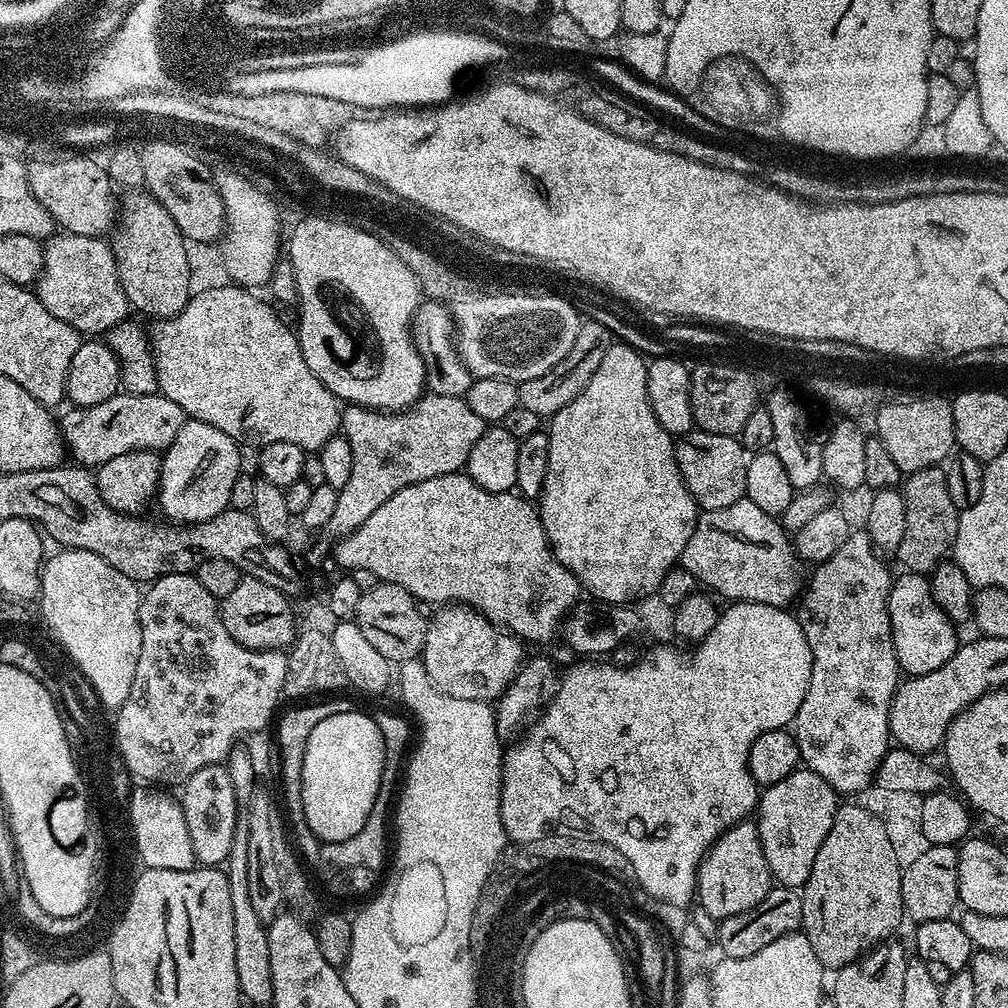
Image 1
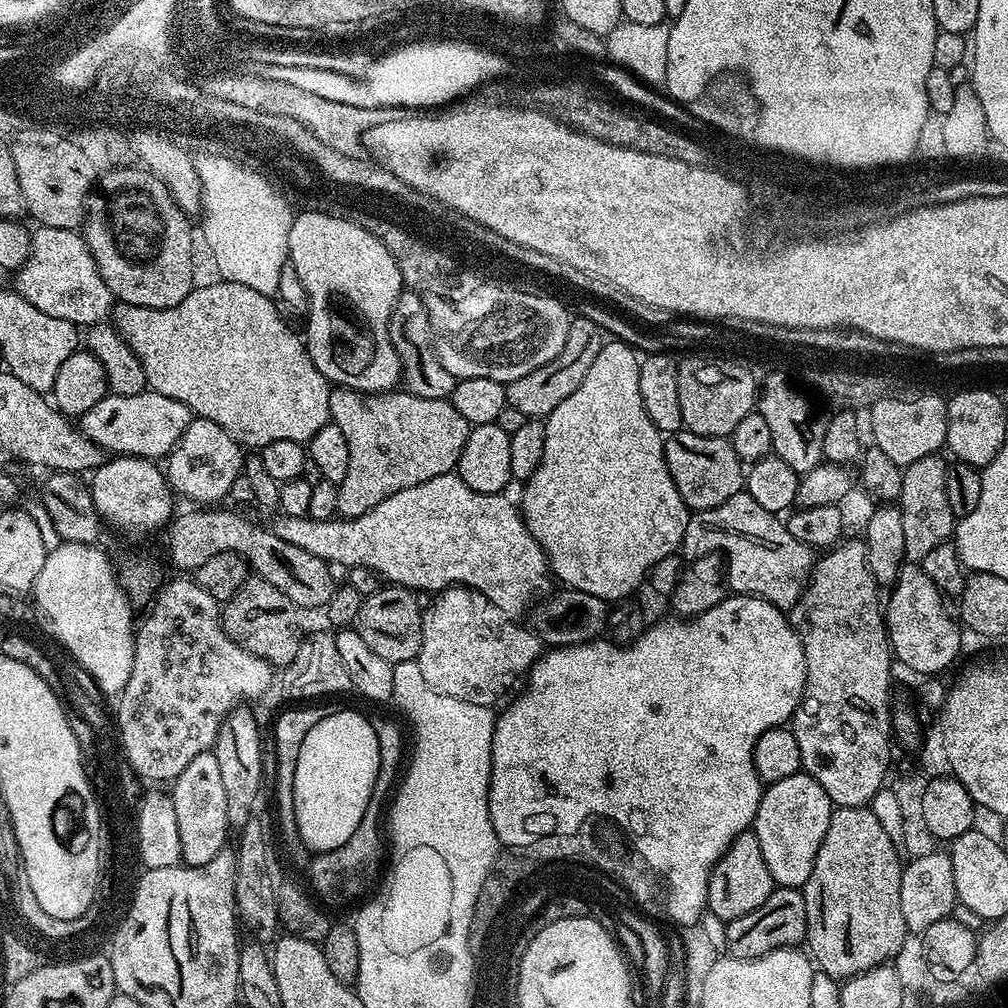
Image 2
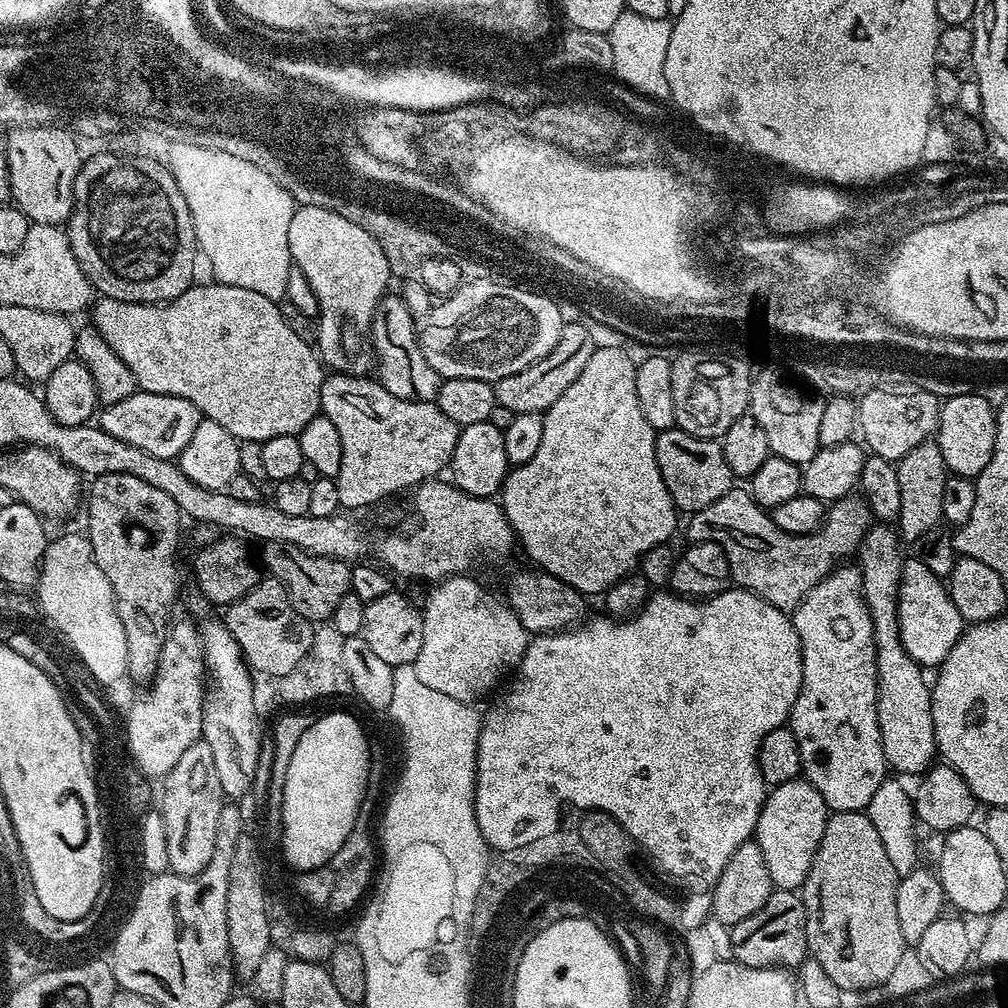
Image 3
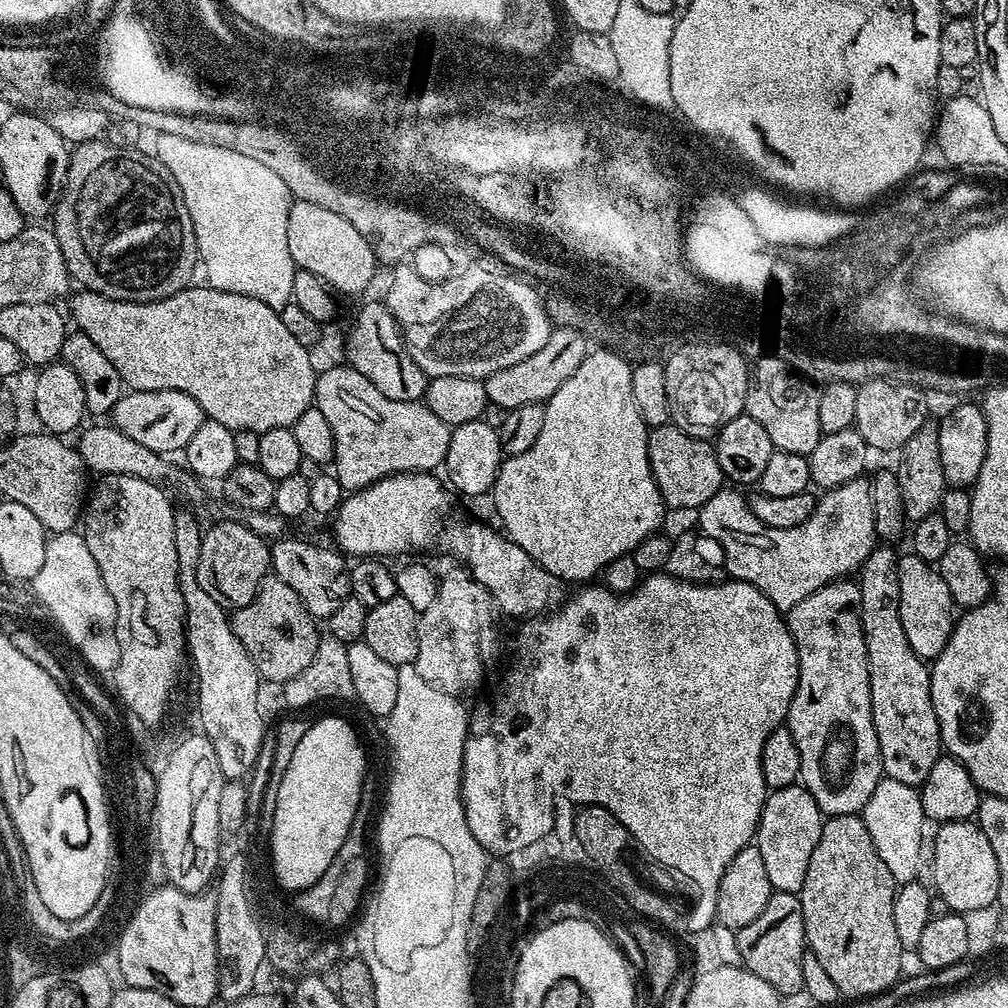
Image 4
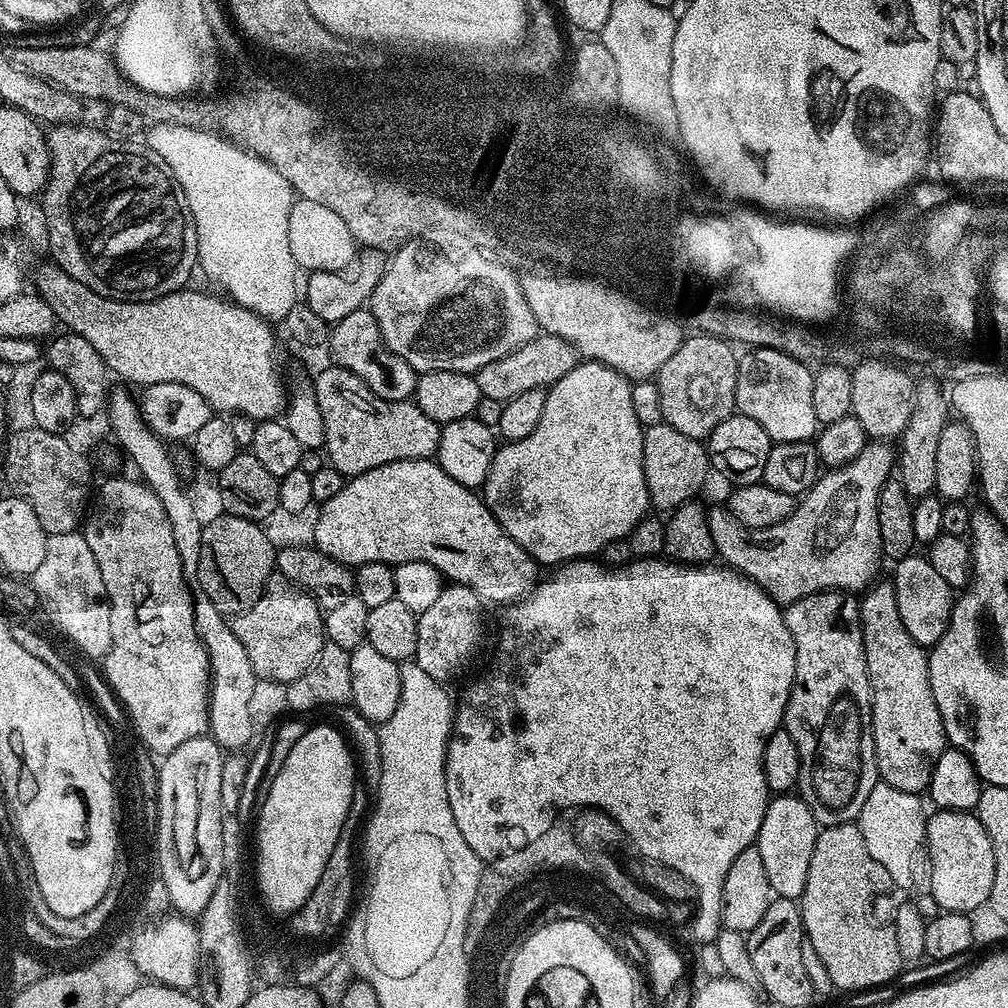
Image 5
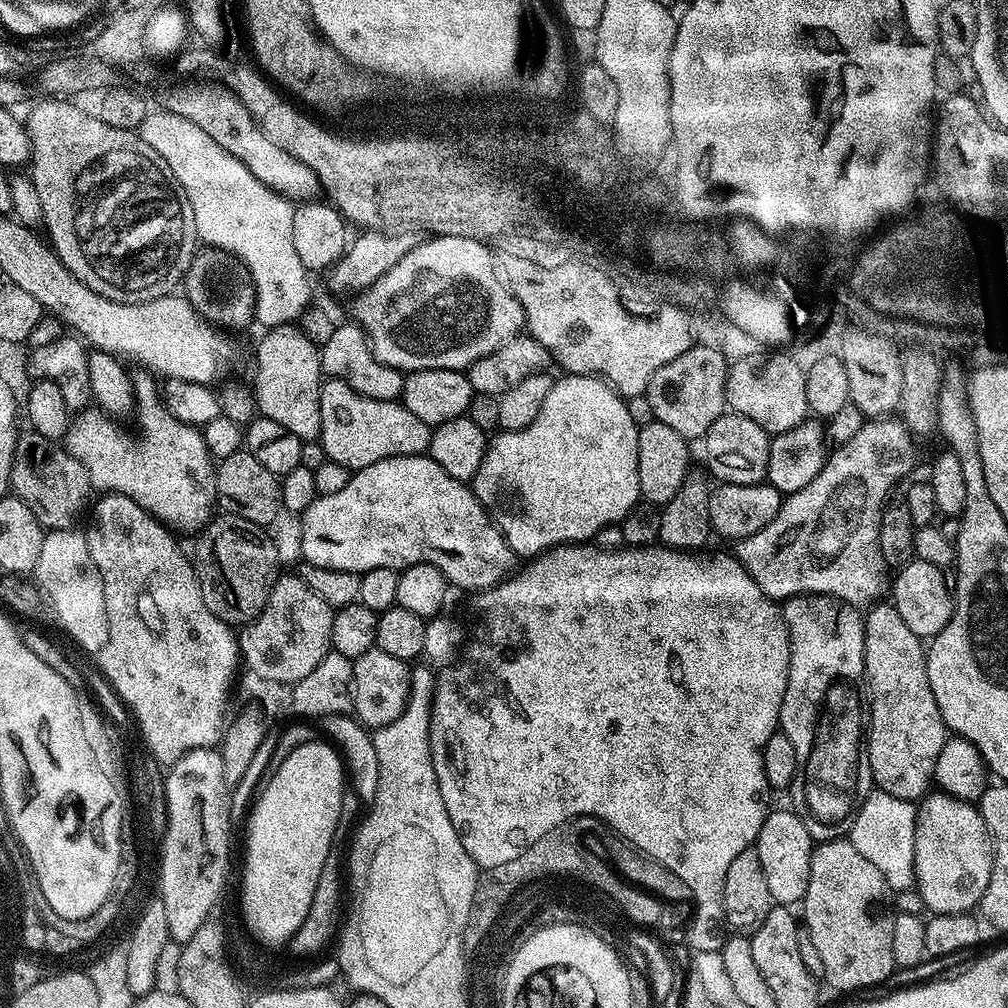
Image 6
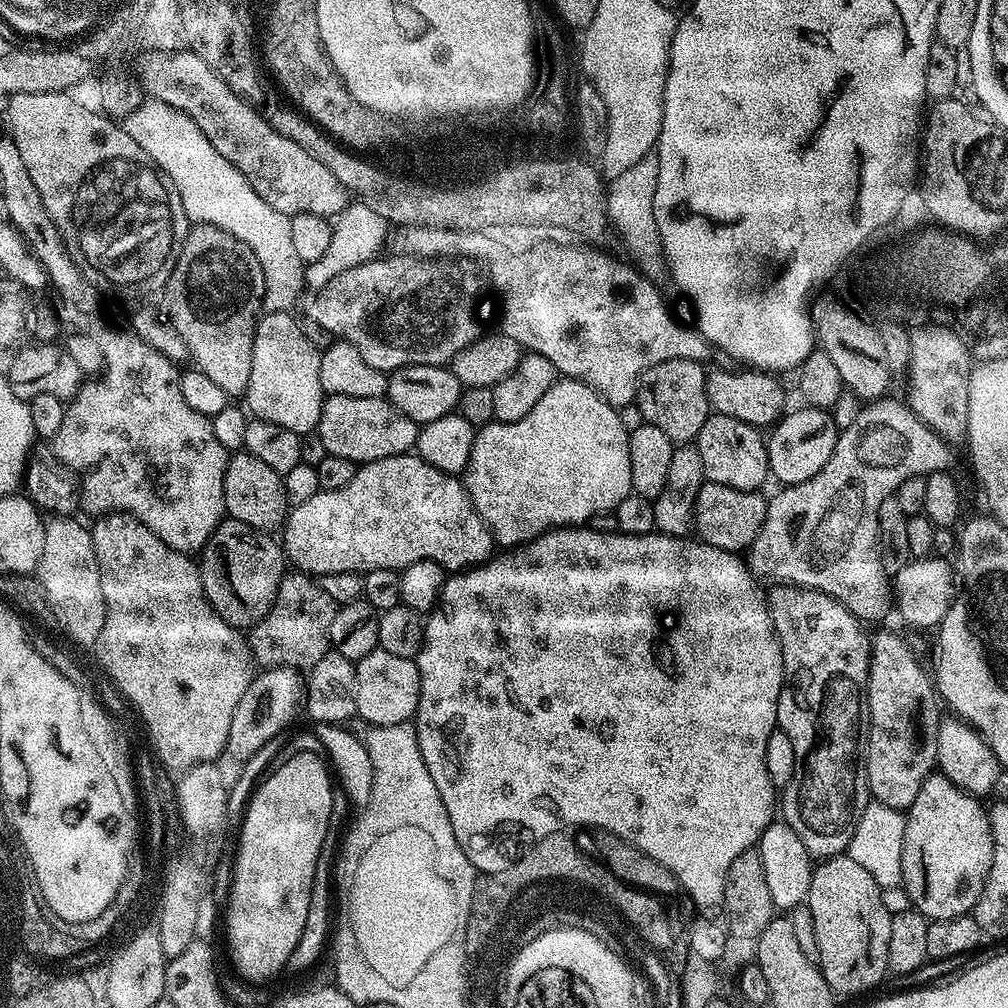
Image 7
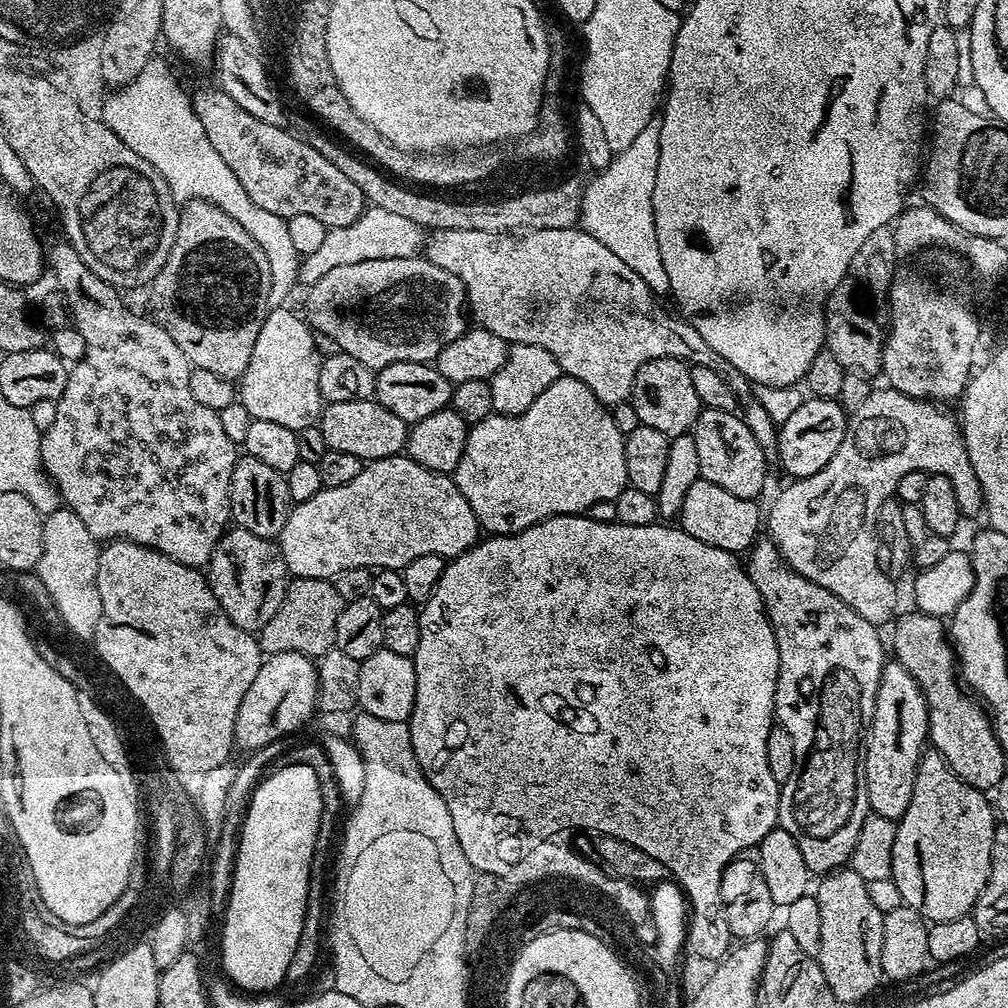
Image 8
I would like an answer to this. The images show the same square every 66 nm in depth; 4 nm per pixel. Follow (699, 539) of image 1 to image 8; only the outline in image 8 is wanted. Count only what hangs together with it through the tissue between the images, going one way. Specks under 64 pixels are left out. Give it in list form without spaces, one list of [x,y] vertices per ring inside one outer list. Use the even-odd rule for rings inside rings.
[[[881,386],[877,392],[876,389],[869,391],[862,406],[851,413],[848,433],[846,438],[842,438],[842,446],[838,446],[834,458],[830,458],[818,474],[801,480],[793,479],[792,485],[781,490],[772,509],[766,512],[767,535],[780,549],[780,556],[788,561],[788,566],[810,582],[830,590],[830,594],[842,598],[850,610],[862,614],[866,622],[877,626],[884,626],[888,619],[891,621],[897,615],[898,588],[892,585],[895,584],[893,577],[888,576],[878,562],[876,526],[882,502],[896,495],[898,478],[911,472],[947,476],[954,486],[961,517],[968,518],[984,512],[982,486],[968,457],[961,425],[957,417],[955,420],[944,408],[947,407],[931,400],[919,400],[902,394],[897,388]]]

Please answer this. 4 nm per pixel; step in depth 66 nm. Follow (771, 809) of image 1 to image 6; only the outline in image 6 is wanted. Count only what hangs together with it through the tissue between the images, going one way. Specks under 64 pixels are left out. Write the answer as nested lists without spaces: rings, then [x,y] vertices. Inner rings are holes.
[[[787,807],[769,811],[762,822],[762,830],[755,842],[758,859],[762,861],[762,870],[766,873],[766,887],[770,889],[773,901],[780,906],[796,906],[806,894],[810,882],[810,858],[814,841],[806,830],[802,818],[795,810]]]

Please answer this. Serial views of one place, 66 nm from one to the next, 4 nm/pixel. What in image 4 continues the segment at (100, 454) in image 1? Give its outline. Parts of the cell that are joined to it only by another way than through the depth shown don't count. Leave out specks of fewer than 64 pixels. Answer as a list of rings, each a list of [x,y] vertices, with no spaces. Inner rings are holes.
[[[146,390],[145,392],[125,391],[120,400],[112,407],[110,423],[112,427],[122,430],[126,438],[146,446],[161,454],[179,453],[194,438],[198,426],[205,422],[204,411],[190,394],[182,390]]]

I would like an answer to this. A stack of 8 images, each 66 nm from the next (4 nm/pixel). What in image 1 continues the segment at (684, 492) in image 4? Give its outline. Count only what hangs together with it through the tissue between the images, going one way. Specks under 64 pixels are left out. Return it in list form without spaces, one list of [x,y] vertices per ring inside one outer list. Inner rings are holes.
[[[693,430],[679,437],[675,441],[675,446],[678,470],[686,482],[686,490],[690,490],[690,494],[696,500],[697,509],[709,512],[718,510],[722,506],[734,506],[734,502],[745,499],[746,466],[750,456],[737,437]]]

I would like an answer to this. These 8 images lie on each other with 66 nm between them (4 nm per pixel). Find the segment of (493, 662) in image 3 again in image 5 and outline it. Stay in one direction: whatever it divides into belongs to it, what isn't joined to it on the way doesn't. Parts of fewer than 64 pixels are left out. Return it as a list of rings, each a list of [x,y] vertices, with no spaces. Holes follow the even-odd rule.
[[[449,583],[437,601],[417,617],[418,645],[414,663],[441,682],[460,673],[477,654],[482,640],[482,602],[468,587]]]

